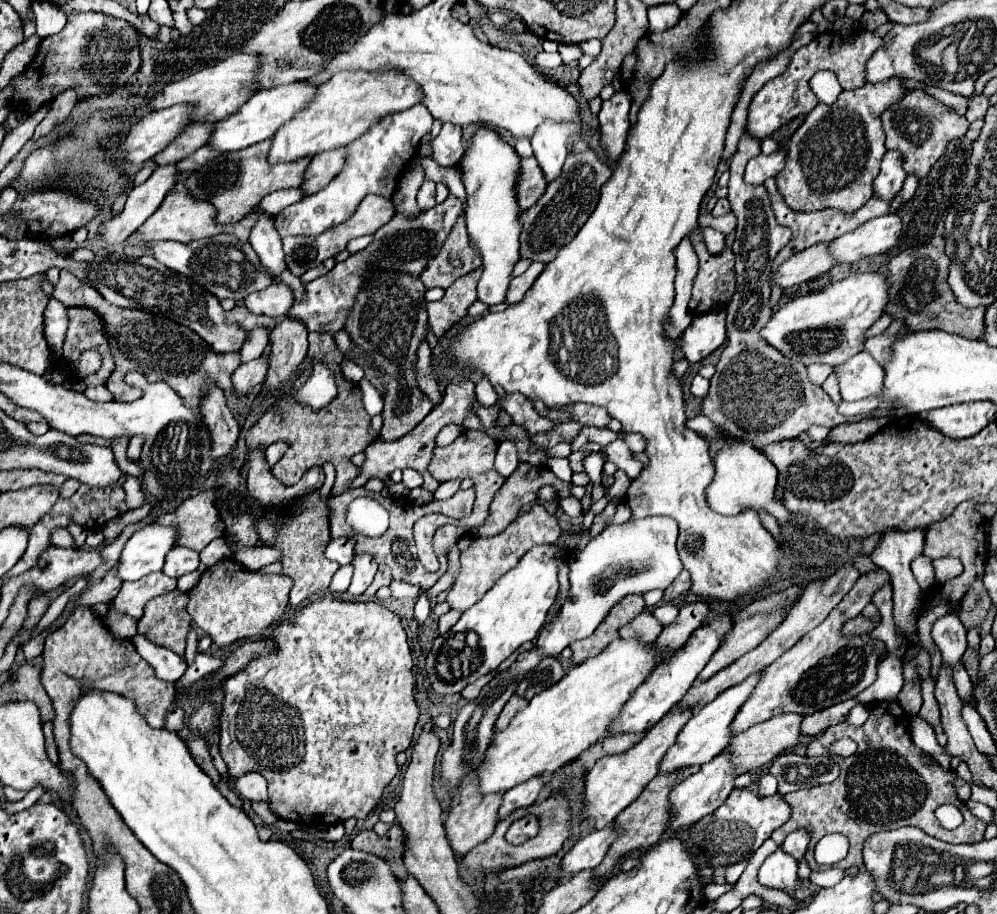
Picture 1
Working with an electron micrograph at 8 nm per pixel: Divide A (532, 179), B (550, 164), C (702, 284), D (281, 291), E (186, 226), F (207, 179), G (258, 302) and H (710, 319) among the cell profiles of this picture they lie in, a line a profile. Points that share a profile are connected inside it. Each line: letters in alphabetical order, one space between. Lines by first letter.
A
B
C
D G
E
F
H

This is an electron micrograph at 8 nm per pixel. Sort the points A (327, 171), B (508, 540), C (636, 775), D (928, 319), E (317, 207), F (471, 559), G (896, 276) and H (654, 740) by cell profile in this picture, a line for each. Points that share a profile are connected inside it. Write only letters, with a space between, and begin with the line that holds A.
A
B F
C H
D G
E

